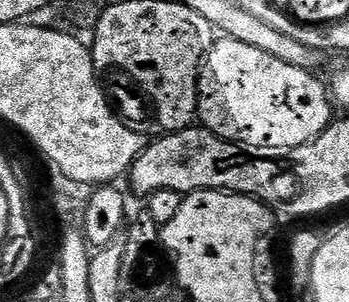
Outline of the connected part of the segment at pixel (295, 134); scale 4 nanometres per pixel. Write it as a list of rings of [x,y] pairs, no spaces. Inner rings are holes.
[[[216,40],[199,71],[198,120],[202,128],[238,145],[301,147],[323,134],[333,120],[328,86],[315,77],[312,70],[289,67],[249,43]]]

